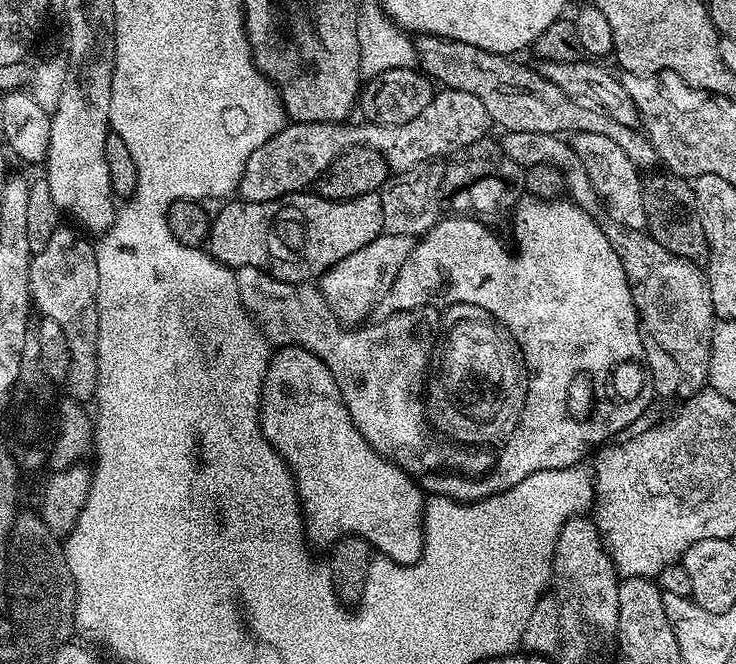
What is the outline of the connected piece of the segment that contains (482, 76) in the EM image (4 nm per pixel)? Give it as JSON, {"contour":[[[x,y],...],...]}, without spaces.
{"contour":[[[419,33],[414,43],[421,69],[444,88],[462,90],[478,98],[495,125],[497,123],[510,132],[533,132],[536,136],[552,136],[555,132],[601,132],[614,138],[614,142],[626,150],[626,158],[630,158],[637,168],[647,170],[657,167],[656,151],[643,131],[635,132],[637,129],[633,125],[614,122],[605,112],[576,103],[554,82],[546,79],[543,71],[536,69],[535,72],[524,64],[518,64],[517,59],[444,36]]]}

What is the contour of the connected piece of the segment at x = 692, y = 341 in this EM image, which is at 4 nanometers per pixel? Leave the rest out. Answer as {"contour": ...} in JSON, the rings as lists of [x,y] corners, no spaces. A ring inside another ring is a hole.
{"contour":[[[577,163],[576,196],[574,202],[586,214],[598,222],[602,234],[610,238],[610,246],[622,262],[622,270],[634,298],[636,315],[640,317],[640,333],[644,340],[653,342],[665,355],[671,357],[677,366],[678,386],[681,390],[700,390],[708,384],[708,367],[712,349],[712,330],[717,323],[716,311],[712,309],[708,273],[697,261],[678,258],[670,254],[647,231],[639,232],[622,226],[608,213],[604,200],[594,190],[586,166]]]}

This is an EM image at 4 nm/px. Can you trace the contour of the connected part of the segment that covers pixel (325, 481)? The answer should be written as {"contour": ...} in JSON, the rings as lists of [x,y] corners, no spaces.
{"contour":[[[277,347],[271,353],[268,369],[264,375],[264,388],[260,391],[260,428],[263,430],[265,438],[270,442],[270,446],[284,459],[284,463],[288,465],[288,469],[292,472],[292,479],[296,482],[296,491],[300,494],[300,506],[304,513],[308,538],[313,545],[325,544],[325,546],[331,546],[337,540],[341,540],[343,536],[360,536],[363,540],[368,541],[379,555],[389,556],[395,564],[410,565],[420,561],[424,553],[425,493],[409,473],[402,471],[397,464],[391,464],[389,460],[380,457],[368,445],[366,438],[362,438],[362,434],[358,434],[356,424],[352,421],[346,406],[340,400],[340,391],[330,374],[330,370],[319,358],[314,354],[310,354],[310,350]]]}

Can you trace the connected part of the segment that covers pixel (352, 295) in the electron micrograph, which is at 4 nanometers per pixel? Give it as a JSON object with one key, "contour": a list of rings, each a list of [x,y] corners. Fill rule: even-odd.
{"contour":[[[382,234],[374,238],[362,250],[354,250],[354,254],[346,254],[330,270],[326,270],[318,281],[320,293],[330,306],[332,313],[340,319],[341,325],[356,326],[372,311],[377,311],[384,295],[394,286],[394,278],[398,278],[398,270],[402,270],[402,262],[410,258],[413,237],[402,234]]]}

